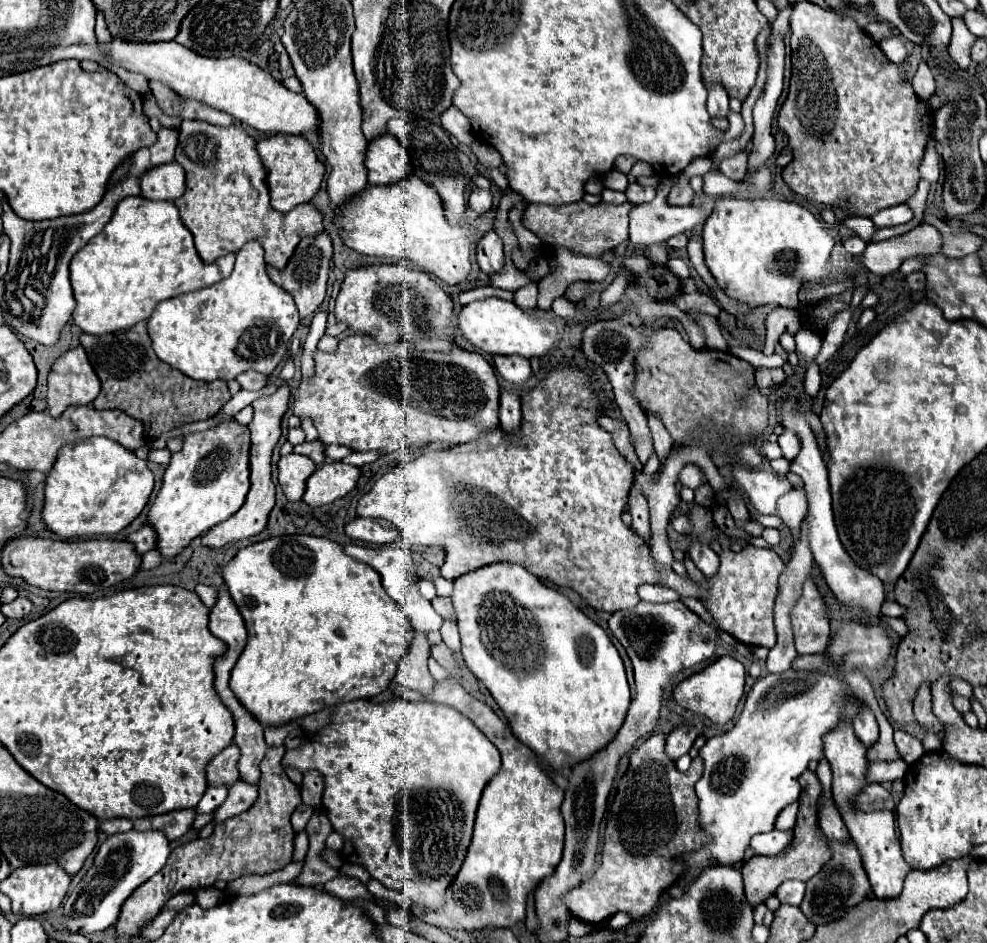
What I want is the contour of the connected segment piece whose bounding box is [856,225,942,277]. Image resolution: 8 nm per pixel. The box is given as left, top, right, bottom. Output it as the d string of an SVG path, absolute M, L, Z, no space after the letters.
M918 225L912 231L870 243L856 261L870 269L870 273L884 277L888 273L898 271L904 259L916 257L916 255L936 255L942 249L942 235L932 225Z

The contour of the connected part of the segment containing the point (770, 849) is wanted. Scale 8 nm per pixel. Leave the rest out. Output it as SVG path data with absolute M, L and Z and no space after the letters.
M772 829L768 833L754 835L750 841L750 849L754 851L754 855L778 855L784 847L790 845L790 841L792 841L790 833Z

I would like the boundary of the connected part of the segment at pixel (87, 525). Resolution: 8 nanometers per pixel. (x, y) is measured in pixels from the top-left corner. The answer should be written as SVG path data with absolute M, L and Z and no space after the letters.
M106 437L64 445L44 481L42 521L64 539L114 535L126 529L146 507L154 489L148 463Z

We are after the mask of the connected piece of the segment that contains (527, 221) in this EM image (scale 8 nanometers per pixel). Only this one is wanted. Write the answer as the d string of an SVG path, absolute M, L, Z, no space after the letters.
M576 201L570 205L538 205L532 203L526 207L522 223L526 229L532 233L540 235L546 245L552 249L566 247L576 255L586 255L586 257L600 257L604 251L614 249L616 245L628 241L628 211L630 203L624 205L610 205L600 201L598 205L588 205L584 201Z

